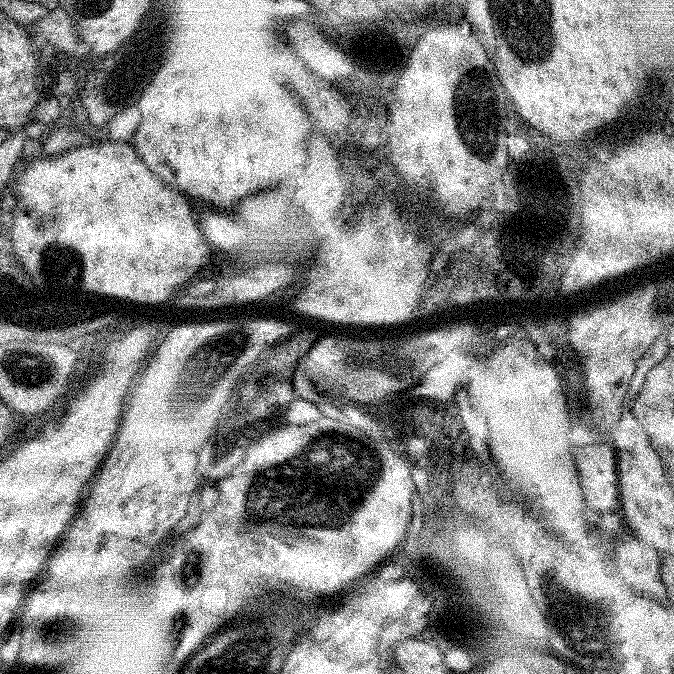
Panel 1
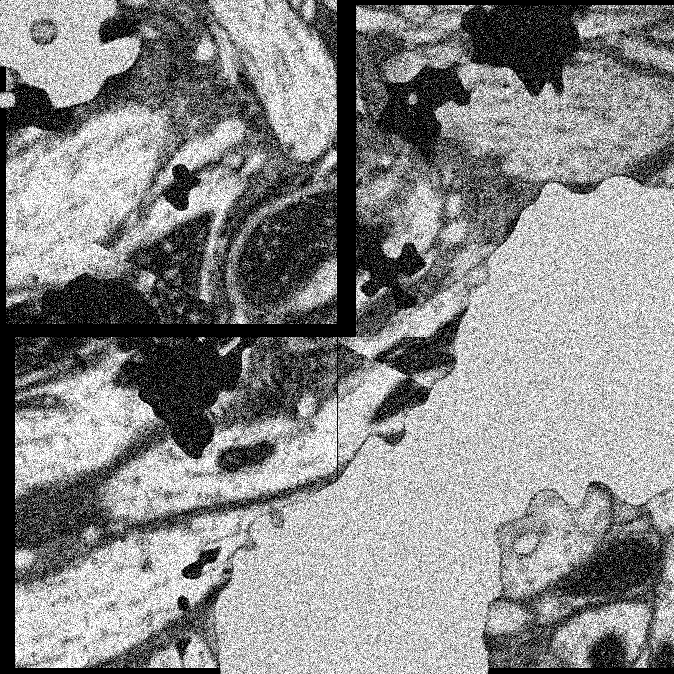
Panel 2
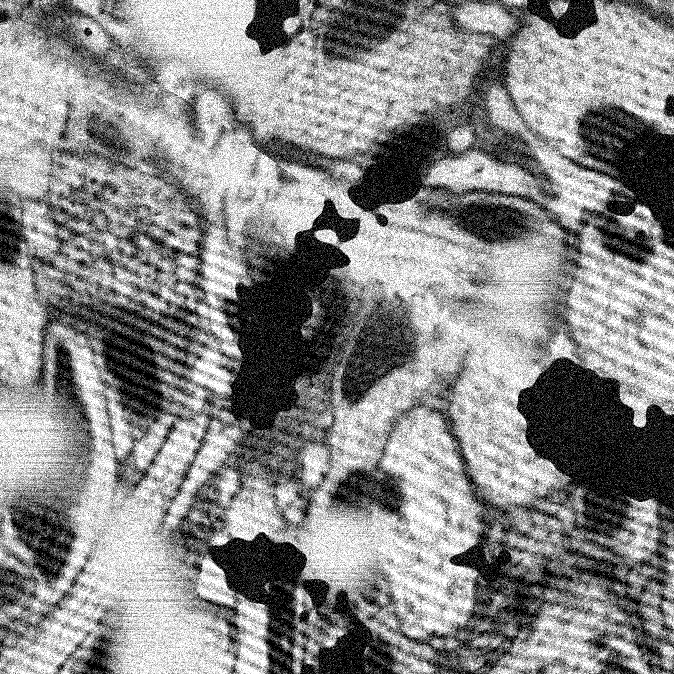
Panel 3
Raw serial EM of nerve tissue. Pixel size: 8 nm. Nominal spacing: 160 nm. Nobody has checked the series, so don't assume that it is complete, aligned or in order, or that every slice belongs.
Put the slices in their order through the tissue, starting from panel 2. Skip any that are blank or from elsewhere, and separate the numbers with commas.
2, 1, 3

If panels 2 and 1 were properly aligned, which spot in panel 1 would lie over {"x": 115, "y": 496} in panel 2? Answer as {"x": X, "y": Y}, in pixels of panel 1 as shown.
{"x": 109, "y": 530}

